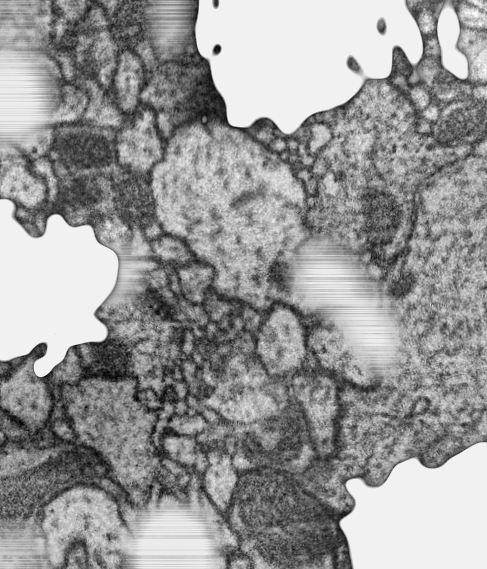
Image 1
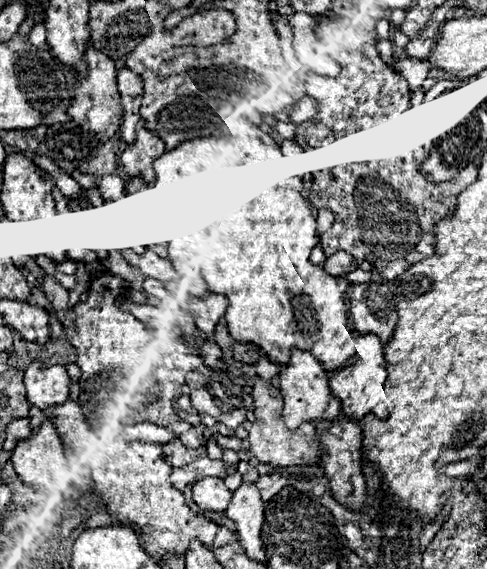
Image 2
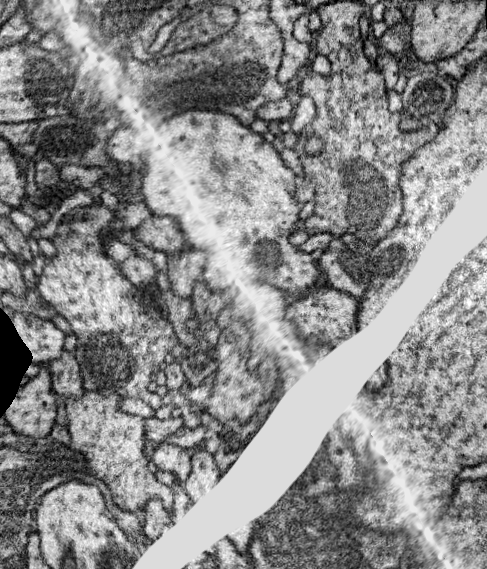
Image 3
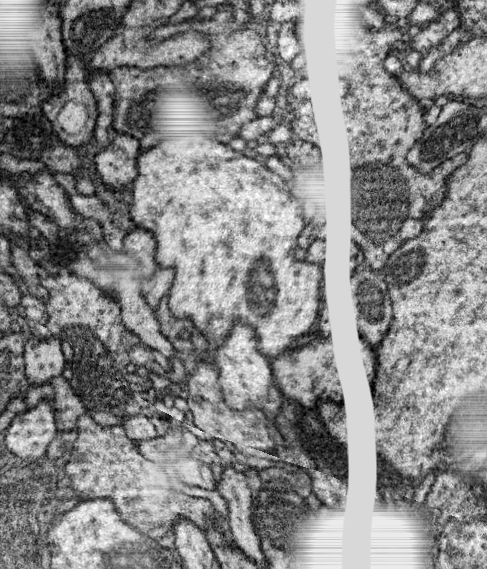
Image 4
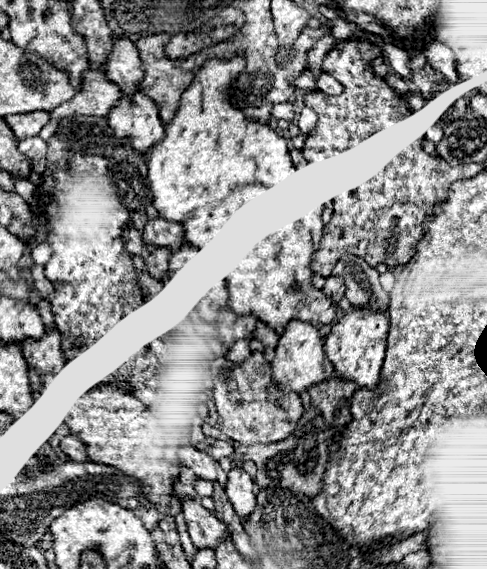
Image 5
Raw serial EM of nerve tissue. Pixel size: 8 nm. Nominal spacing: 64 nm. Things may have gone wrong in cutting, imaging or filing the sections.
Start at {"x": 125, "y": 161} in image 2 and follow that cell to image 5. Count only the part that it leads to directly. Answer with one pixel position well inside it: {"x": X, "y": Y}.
{"x": 136, "y": 123}

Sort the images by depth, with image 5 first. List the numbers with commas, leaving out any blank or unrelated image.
5, 1, 3, 2, 4

